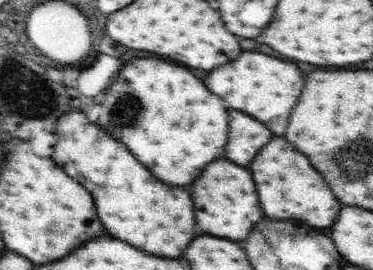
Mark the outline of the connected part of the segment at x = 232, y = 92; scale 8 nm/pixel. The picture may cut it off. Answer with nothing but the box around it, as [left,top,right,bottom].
[205,51,305,135]

